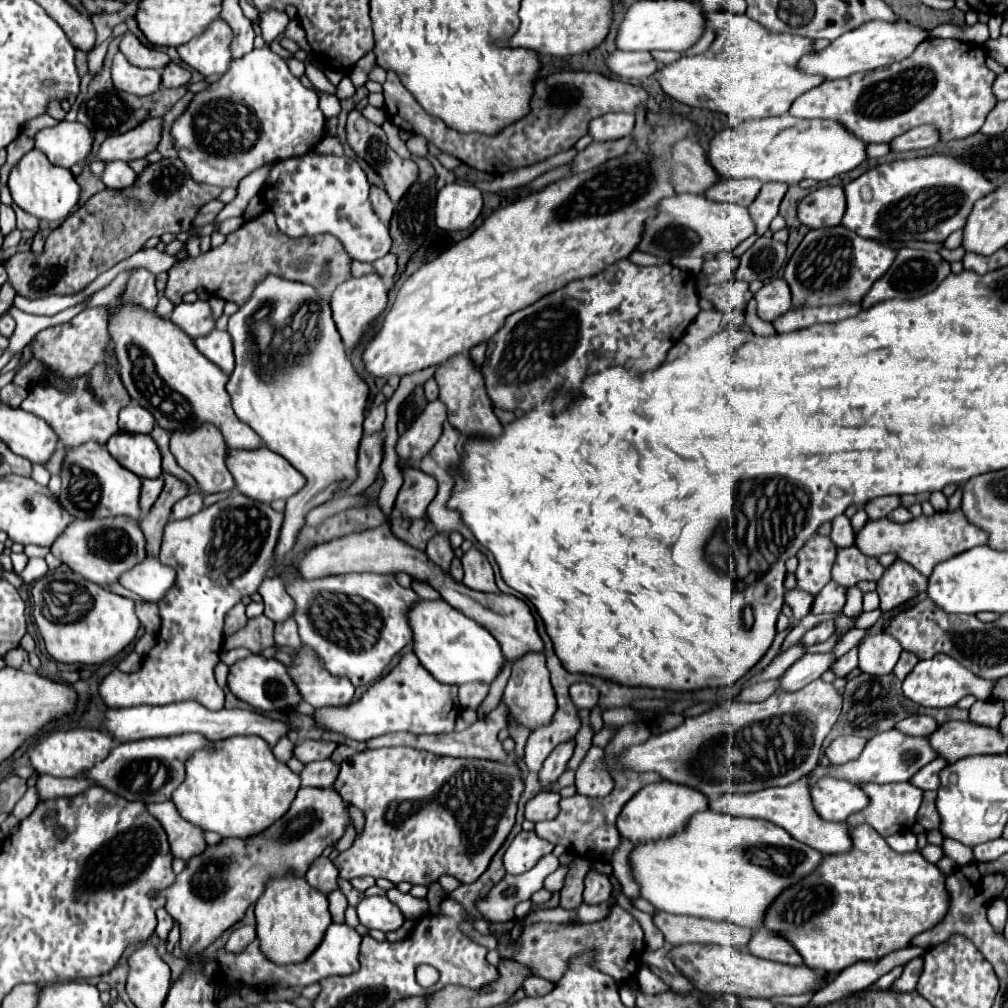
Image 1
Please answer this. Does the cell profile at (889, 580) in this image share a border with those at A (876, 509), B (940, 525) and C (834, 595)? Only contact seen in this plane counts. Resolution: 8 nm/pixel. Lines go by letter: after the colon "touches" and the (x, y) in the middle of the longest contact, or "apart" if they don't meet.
A: apart
B: touches (913, 566)
C: apart

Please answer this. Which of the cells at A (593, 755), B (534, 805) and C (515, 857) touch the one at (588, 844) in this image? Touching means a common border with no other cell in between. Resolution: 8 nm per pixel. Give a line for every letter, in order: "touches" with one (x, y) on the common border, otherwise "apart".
A: touches (598, 796)
B: touches (552, 818)
C: touches (543, 839)

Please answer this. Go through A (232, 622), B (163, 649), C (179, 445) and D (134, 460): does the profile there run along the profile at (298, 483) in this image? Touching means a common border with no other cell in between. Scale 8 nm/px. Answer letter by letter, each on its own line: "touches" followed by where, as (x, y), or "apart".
A: apart
B: touches (251, 498)
C: touches (230, 470)
D: apart

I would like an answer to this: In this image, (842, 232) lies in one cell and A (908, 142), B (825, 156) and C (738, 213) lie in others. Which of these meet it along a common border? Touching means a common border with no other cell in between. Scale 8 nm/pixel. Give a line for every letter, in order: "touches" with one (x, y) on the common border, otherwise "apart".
A: apart
B: apart
C: apart

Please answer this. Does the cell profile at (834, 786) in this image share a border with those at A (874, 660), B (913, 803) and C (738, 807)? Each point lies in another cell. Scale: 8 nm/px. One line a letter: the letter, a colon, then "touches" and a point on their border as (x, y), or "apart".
A: apart
B: touches (862, 808)
C: touches (819, 813)

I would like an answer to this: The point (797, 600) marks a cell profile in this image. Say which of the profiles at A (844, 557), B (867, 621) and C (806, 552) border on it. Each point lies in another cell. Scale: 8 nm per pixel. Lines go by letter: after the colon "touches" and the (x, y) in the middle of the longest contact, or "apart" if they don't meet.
A: apart
B: apart
C: touches (806, 591)

